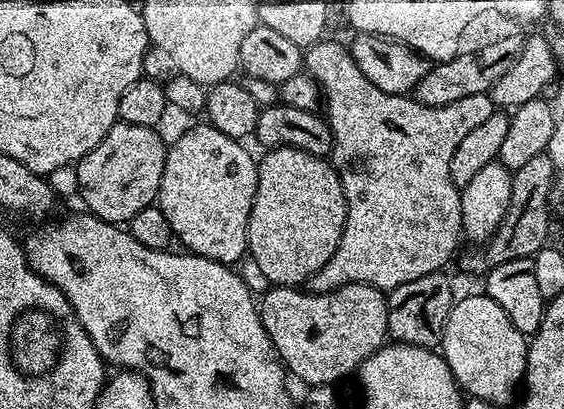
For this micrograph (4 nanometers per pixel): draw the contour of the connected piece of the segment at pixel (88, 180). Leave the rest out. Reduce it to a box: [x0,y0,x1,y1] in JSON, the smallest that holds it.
[75,123,166,223]

